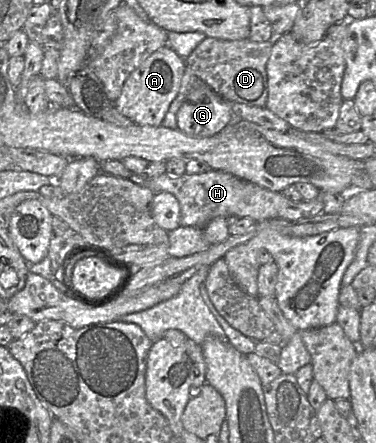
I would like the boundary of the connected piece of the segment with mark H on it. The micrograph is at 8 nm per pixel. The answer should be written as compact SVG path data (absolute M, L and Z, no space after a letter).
M213 169L199 174L185 173L179 177L171 177L167 174L144 177L131 173L127 179L137 185L147 187L154 193L168 192L174 195L180 205L181 226L203 228L212 219L219 216L237 216L251 218L256 222L265 222L274 218L297 220L324 213L324 203L319 195L309 201L294 202L280 192L265 189L246 180L238 180L231 174Z

